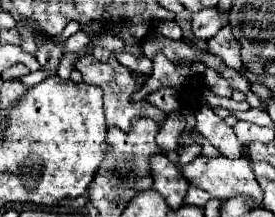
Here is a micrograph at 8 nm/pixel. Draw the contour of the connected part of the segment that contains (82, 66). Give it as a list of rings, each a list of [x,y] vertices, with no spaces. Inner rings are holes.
[[[86,55],[80,61],[76,61],[74,67],[80,69],[84,83],[94,83],[94,85],[102,87],[102,91],[104,91],[104,113],[106,113],[106,125],[108,127],[118,127],[122,131],[130,131],[132,119],[140,119],[140,117],[150,117],[158,125],[162,125],[166,121],[168,113],[162,111],[162,109],[158,109],[156,105],[152,105],[148,99],[142,99],[142,101],[134,101],[132,99],[134,93],[138,93],[146,85],[146,81],[150,79],[150,75],[140,75],[140,77],[134,75],[132,69],[120,65],[114,55],[110,55],[110,59],[106,63],[98,61],[92,55]]]

